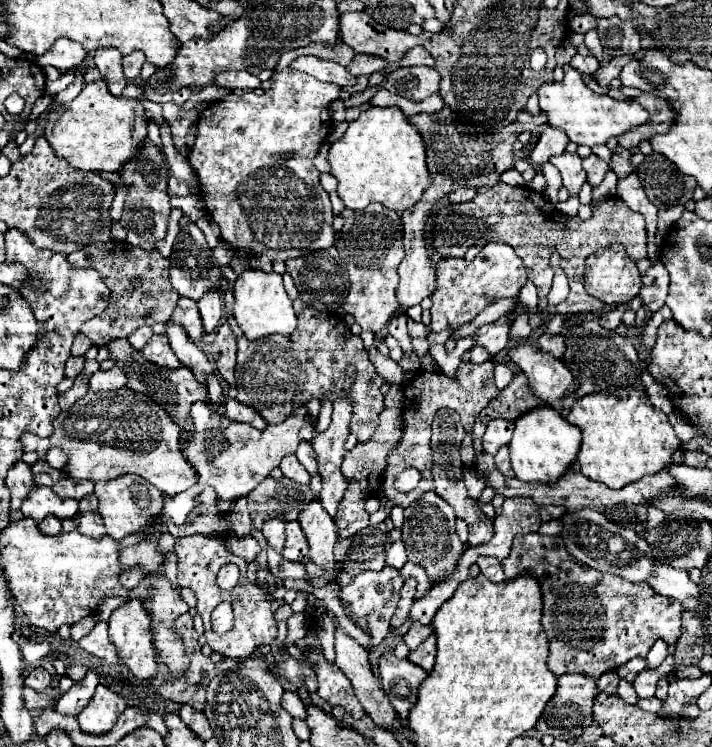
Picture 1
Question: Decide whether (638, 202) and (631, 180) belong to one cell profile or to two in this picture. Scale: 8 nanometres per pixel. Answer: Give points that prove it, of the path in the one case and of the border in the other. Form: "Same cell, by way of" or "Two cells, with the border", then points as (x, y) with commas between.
Same cell, by way of (631, 193)

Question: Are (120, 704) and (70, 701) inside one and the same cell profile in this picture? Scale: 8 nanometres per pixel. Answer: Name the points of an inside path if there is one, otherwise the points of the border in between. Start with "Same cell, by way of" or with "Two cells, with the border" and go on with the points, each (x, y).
Two cells, with the border (76, 717), (87, 706), (100, 683)

